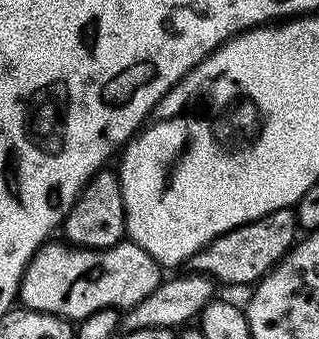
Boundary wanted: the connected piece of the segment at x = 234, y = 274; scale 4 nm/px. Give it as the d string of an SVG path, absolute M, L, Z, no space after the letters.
M292 208L277 210L217 237L189 260L189 267L192 272L210 275L220 284L251 285L262 279L285 256L294 246L298 233L296 212Z

